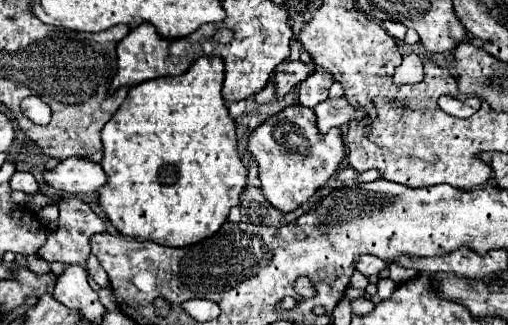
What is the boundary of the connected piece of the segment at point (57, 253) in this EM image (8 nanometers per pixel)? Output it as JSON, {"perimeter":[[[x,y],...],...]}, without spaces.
{"perimeter":[[[67,198],[59,204],[59,218],[53,226],[47,228],[47,242],[45,246],[39,248],[39,258],[47,260],[47,262],[63,262],[63,264],[81,264],[85,266],[85,260],[91,252],[89,248],[89,236],[95,232],[107,232],[105,222],[89,208],[89,204],[85,204],[79,198]]]}

